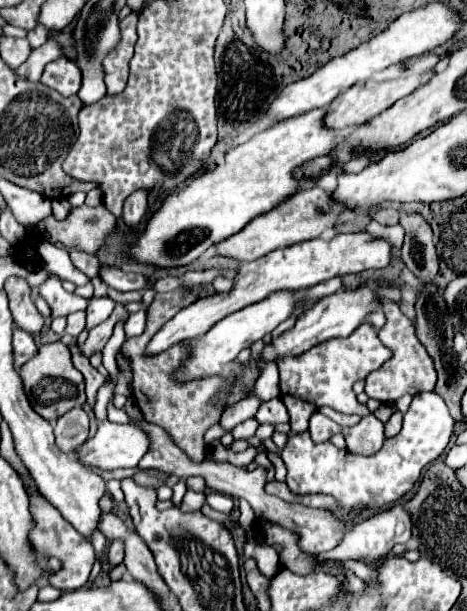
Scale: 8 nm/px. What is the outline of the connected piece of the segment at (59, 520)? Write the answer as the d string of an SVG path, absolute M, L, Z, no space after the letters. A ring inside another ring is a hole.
M29 495L29 503L31 503L31 515L33 515L33 529L29 533L29 543L35 549L37 555L37 563L43 569L43 577L47 579L47 583L55 589L61 591L75 591L79 587L83 587L89 579L91 567L95 563L95 553L91 543L83 541L83 537L79 537L79 533L75 533L75 529L71 529L71 525L67 525L67 521L63 521L63 517L59 517L59 511L45 501L45 497L41 495ZM49 559L59 559L61 561L61 569L55 573L45 571L45 565Z

